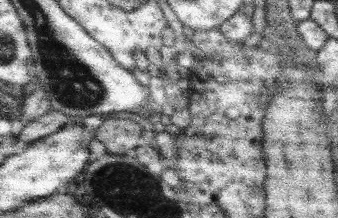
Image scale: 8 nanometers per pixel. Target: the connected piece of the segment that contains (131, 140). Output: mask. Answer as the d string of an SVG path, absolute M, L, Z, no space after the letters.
M107 119L94 133L94 138L101 141L109 153L130 154L141 139L141 127L129 119Z

